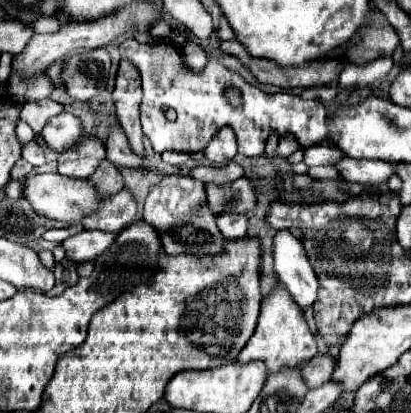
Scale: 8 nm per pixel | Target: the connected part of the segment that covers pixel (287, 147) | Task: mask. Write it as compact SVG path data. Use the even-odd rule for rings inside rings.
M288 135L288 137L282 137L280 139L280 145L277 148L277 155L281 158L287 158L294 151L304 151L306 147L300 147L300 143L296 141L296 137L292 137L292 135Z

